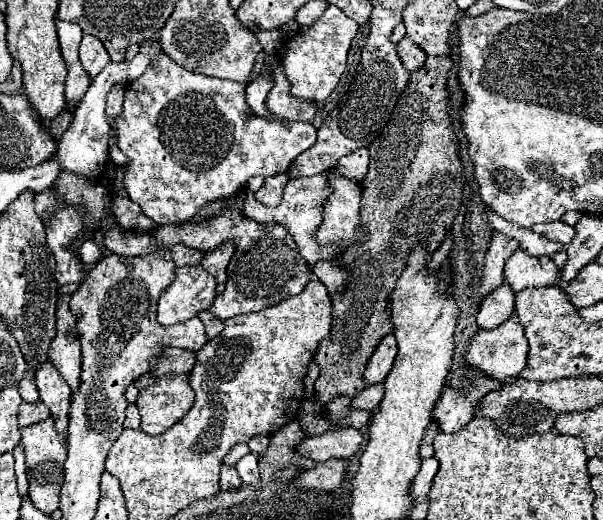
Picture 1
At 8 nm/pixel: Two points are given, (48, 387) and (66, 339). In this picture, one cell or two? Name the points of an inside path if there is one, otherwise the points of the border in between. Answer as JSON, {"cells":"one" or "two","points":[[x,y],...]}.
{"cells":"two","points":[[49,359],[55,365],[55,368],[57,368],[59,374],[63,376],[65,382],[67,382],[69,388],[72,390],[72,393]]}

